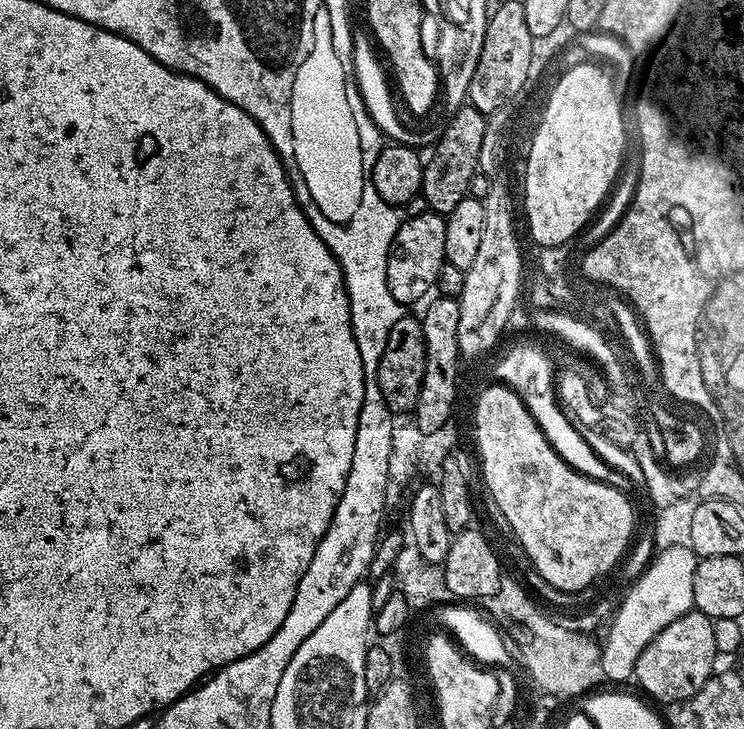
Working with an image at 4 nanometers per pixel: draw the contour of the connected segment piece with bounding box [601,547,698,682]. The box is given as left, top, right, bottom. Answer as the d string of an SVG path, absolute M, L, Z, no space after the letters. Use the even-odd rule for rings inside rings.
M679 547L659 550L655 555L656 561L633 582L632 589L625 594L624 601L619 601L618 607L615 609L615 615L612 616L610 623L607 625L608 637L602 640L601 652L602 665L609 675L610 682L631 681L642 650L646 650L646 646L650 646L653 638L662 630L666 630L666 626L670 626L670 622L674 622L682 614L693 611L694 570L698 559L696 553L692 551L691 547Z

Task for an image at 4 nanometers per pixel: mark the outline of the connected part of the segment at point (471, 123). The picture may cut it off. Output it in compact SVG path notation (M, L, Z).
M463 106L451 113L450 121L439 133L432 157L427 157L424 165L424 181L420 187L429 209L433 212L447 214L469 195L468 187L476 177L479 169L479 151L482 150L483 136L488 121L485 113L471 106Z

